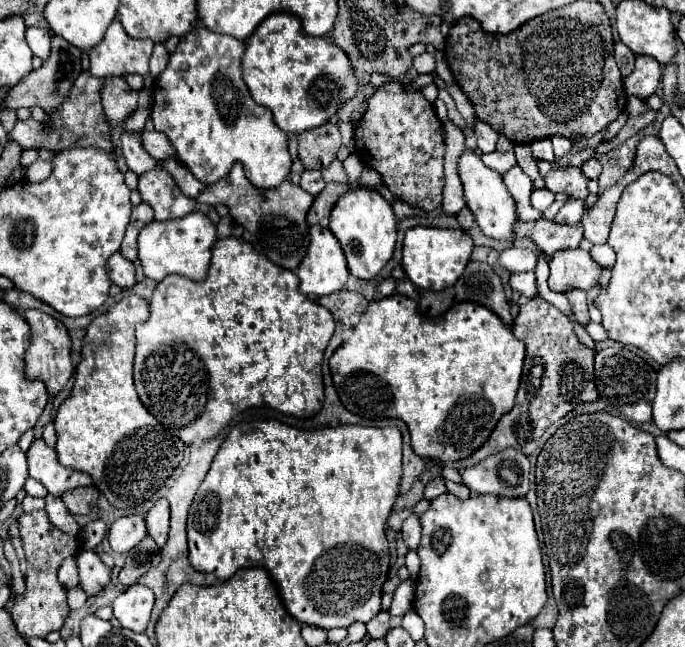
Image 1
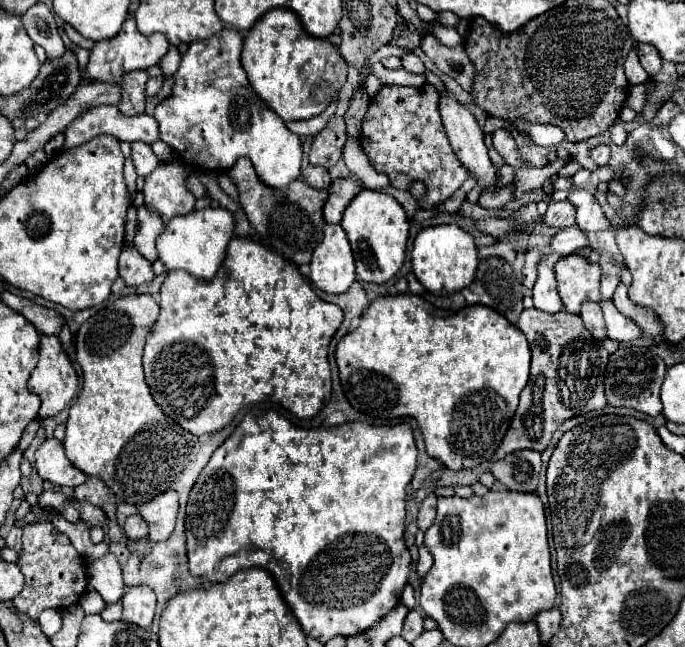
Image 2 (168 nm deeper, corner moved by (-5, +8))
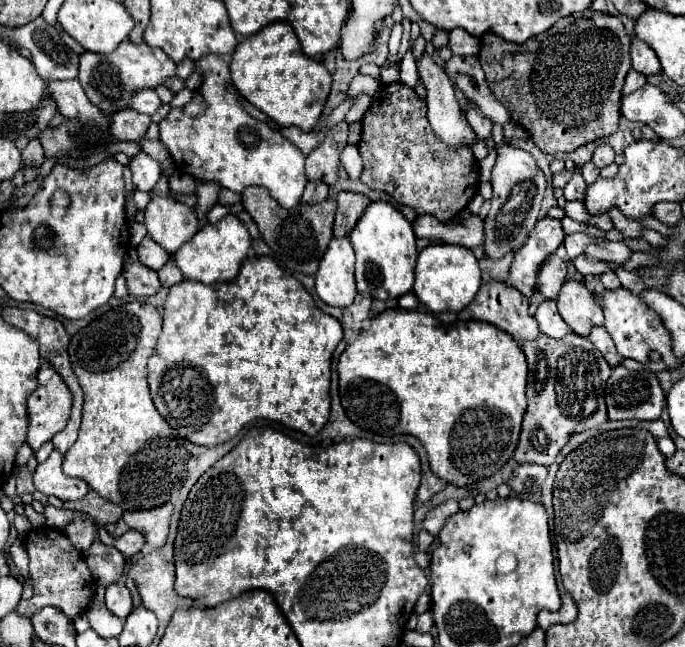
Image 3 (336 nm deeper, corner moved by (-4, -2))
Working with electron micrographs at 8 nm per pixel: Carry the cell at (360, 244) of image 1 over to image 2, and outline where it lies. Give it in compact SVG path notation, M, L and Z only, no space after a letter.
M361 190L357 198L349 202L341 220L341 228L345 230L351 242L351 250L357 266L357 280L383 284L399 272L405 260L409 220L401 204L393 196L375 190Z

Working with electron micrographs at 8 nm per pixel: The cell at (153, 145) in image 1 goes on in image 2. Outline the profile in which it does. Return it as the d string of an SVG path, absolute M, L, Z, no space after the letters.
M99 106L97 110L89 110L85 114L81 114L79 118L75 118L67 130L65 130L65 150L71 150L71 148L77 148L85 142L89 142L93 136L99 136L99 134L111 134L115 136L117 140L123 140L123 142L145 142L145 144L153 144L159 140L159 130L157 130L157 120L149 114L137 114L137 116L123 116L117 106Z

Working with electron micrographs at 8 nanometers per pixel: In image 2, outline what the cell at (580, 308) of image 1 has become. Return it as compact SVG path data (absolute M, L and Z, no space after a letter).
M585 302L585 306L581 306L579 316L583 318L583 324L593 334L593 338L597 338L597 340L605 338L605 324L603 324L603 314L601 314L599 302Z

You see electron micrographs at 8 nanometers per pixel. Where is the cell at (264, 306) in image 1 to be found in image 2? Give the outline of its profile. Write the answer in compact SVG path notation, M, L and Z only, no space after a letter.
M233 238L229 242L229 250L227 256L221 264L221 268L215 274L215 280L197 280L195 276L191 276L185 270L171 270L161 286L159 292L159 318L153 324L147 342L145 342L145 352L143 352L143 368L145 368L145 380L151 388L151 396L155 398L155 402L159 404L159 408L171 416L181 428L185 428L187 432L201 436L201 434L213 434L217 430L221 430L223 426L227 426L235 414L253 402L263 402L263 400L273 400L277 404L281 404L285 410L289 410L291 414L295 414L297 418L311 418L315 416L327 402L331 396L331 370L329 370L328 350L329 342L333 338L333 334L337 332L337 328L341 326L343 314L339 306L333 306L329 302L323 302L311 288L311 284L303 278L303 274L299 272L297 266L293 266L291 262L285 262L285 258L281 258L279 254L271 252L269 248L265 248L263 244L249 240L249 238Z

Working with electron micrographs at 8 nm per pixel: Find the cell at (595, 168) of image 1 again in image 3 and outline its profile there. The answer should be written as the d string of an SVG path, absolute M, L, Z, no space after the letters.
M598 144L596 150L594 150L594 156L592 156L592 162L598 166L598 168L604 168L608 164L614 162L614 150L608 146L608 144Z

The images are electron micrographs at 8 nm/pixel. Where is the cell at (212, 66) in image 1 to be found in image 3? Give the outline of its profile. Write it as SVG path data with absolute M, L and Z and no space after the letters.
M214 54L196 62L204 72L204 82L190 104L172 108L160 122L160 140L172 154L178 170L200 182L218 182L222 188L242 192L248 186L264 186L282 206L292 208L300 202L308 182L304 174L304 154L266 122L252 118L228 88L228 62Z

